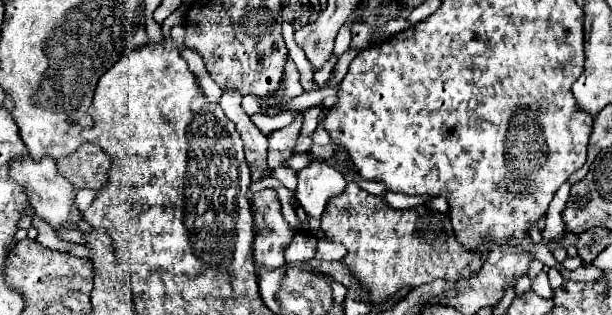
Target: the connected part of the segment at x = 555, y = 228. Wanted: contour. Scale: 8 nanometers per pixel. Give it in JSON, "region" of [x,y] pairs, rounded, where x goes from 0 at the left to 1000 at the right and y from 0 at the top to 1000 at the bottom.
{"region":[[[922,578],[915,590],[915,603],[908,610],[905,635],[899,641],[899,660],[895,660],[895,679],[892,679],[892,730],[886,737],[886,749],[891,762],[915,762],[920,743],[920,698],[918,667],[925,654],[925,635],[928,635],[928,616],[931,616],[931,584]]]}

